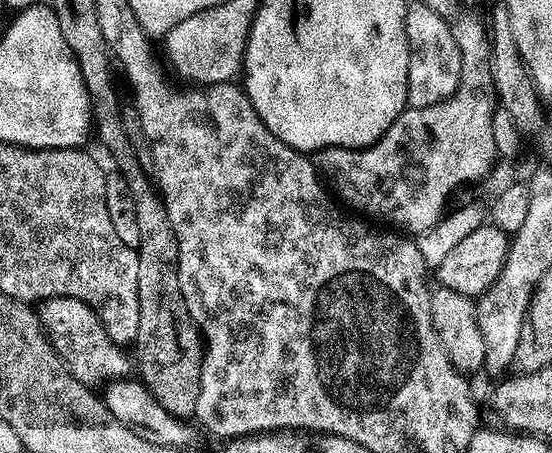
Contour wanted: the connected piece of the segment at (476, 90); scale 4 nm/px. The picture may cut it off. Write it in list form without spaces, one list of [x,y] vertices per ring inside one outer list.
[[[475,81],[475,85],[458,82],[457,91],[437,105],[404,109],[403,129],[399,129],[403,141],[399,141],[399,137],[387,141],[387,145],[399,145],[399,153],[387,149],[387,185],[383,185],[387,197],[379,197],[379,201],[355,201],[356,149],[318,149],[310,154],[311,165],[333,190],[334,196],[356,214],[380,226],[418,235],[429,231],[445,216],[449,209],[447,200],[462,185],[481,180],[490,171],[491,164],[497,161],[493,143],[496,108],[495,86],[485,87]]]

